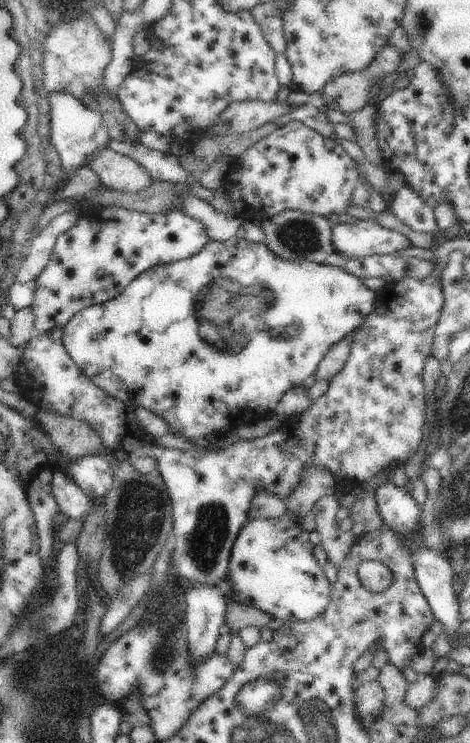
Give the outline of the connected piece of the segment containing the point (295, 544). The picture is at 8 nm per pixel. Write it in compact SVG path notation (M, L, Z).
M293 515L271 520L249 520L234 542L229 576L234 601L248 604L285 622L310 622L324 614L330 604L332 584L313 555L309 533L301 530Z

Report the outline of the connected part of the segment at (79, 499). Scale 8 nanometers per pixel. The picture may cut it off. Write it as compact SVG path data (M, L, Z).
M58 470L54 472L51 488L52 494L58 502L59 511L64 513L67 519L84 517L88 512L98 508L98 506L94 506L94 499L85 496L81 488L64 472Z

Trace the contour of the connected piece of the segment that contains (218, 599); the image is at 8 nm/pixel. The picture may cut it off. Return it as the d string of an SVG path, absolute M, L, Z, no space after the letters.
M192 584L185 598L187 609L183 621L188 628L188 656L192 664L198 664L215 651L229 600L223 586L210 584Z

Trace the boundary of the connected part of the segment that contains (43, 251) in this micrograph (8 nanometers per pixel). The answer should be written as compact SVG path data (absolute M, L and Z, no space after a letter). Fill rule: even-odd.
M72 210L71 212L60 214L60 216L56 216L38 236L33 238L28 257L22 262L16 274L16 279L13 282L25 284L38 279L44 271L44 268L49 264L56 240L58 240L64 232L68 232L68 230L78 222L78 218L84 214L86 213L82 210L80 210L80 212Z

